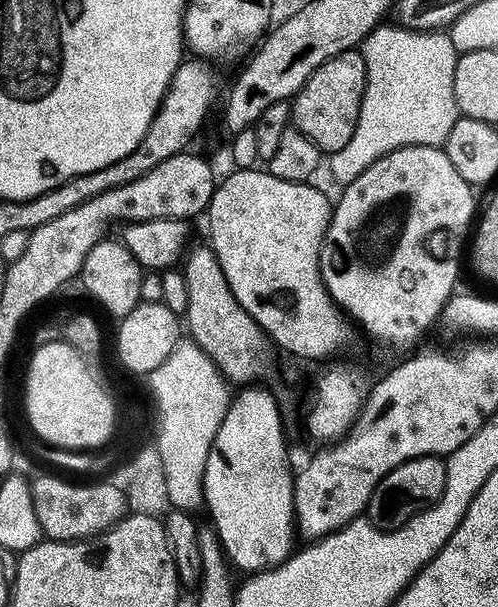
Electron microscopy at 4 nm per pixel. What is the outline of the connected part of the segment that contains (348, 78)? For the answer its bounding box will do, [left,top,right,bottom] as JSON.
[291,50,365,154]

